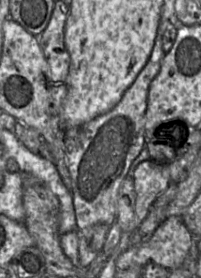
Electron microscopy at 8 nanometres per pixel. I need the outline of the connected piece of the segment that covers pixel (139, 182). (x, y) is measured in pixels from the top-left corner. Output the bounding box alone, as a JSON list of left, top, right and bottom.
[133,159,170,227]

